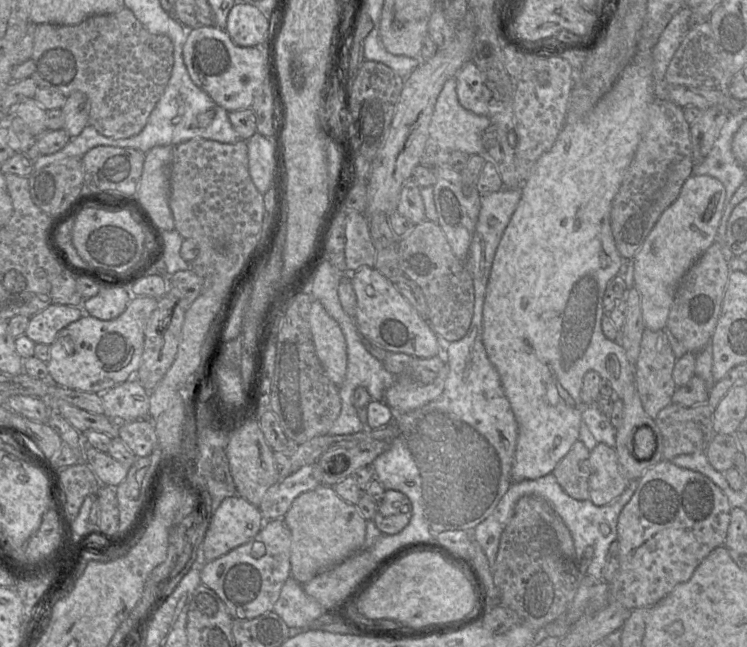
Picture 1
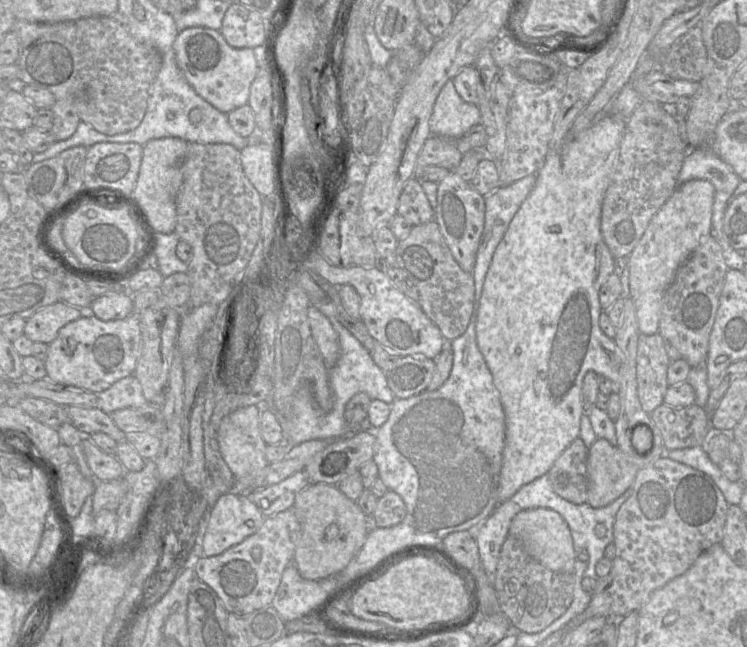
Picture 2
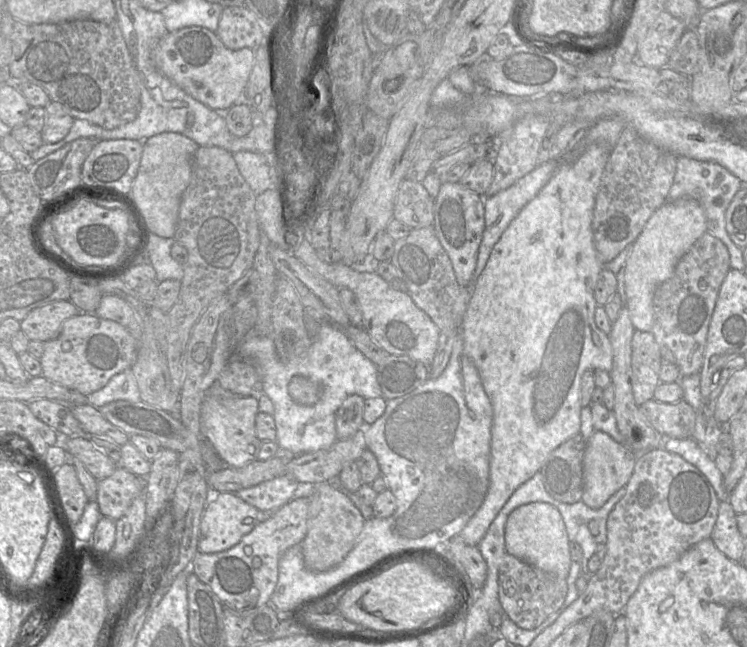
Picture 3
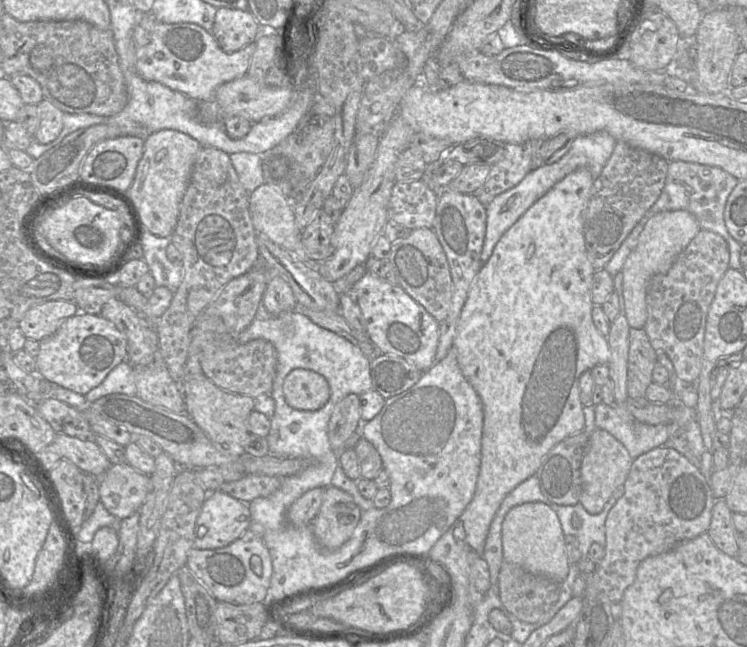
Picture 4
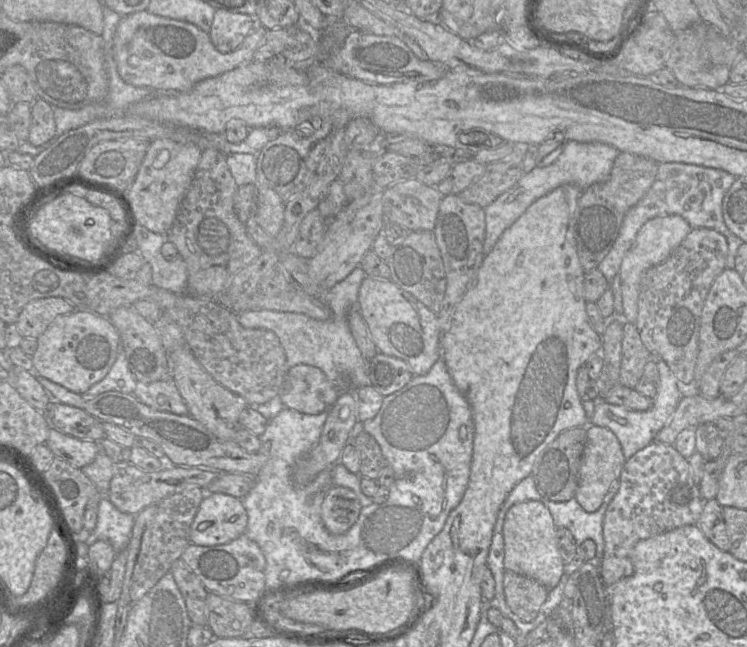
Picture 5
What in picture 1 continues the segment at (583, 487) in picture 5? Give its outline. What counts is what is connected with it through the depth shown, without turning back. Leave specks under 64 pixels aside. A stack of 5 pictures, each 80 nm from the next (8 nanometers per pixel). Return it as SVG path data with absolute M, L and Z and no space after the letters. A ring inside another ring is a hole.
M597 443L589 454L589 499L604 506L619 497L629 482L618 461L614 448Z

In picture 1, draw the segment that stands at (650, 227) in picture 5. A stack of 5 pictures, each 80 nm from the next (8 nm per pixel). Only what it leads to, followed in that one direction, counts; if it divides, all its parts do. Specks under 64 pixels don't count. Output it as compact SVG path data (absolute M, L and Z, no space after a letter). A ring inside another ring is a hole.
M691 175L678 198L662 213L633 259L634 287L640 294L645 328L664 330L681 279L715 242L725 208L723 184L708 175Z

